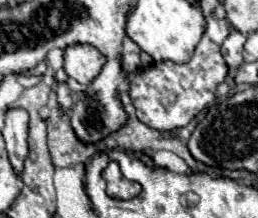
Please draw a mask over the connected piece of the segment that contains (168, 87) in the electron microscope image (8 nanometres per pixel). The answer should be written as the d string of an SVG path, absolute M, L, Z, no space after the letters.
M209 16L205 20L205 32L201 42L195 48L195 54L189 62L155 62L149 68L143 68L135 74L129 84L129 96L137 110L137 118L155 130L177 130L187 126L207 104L215 102L217 86L227 76L227 64L221 56L221 44L231 32L231 22L225 18Z

